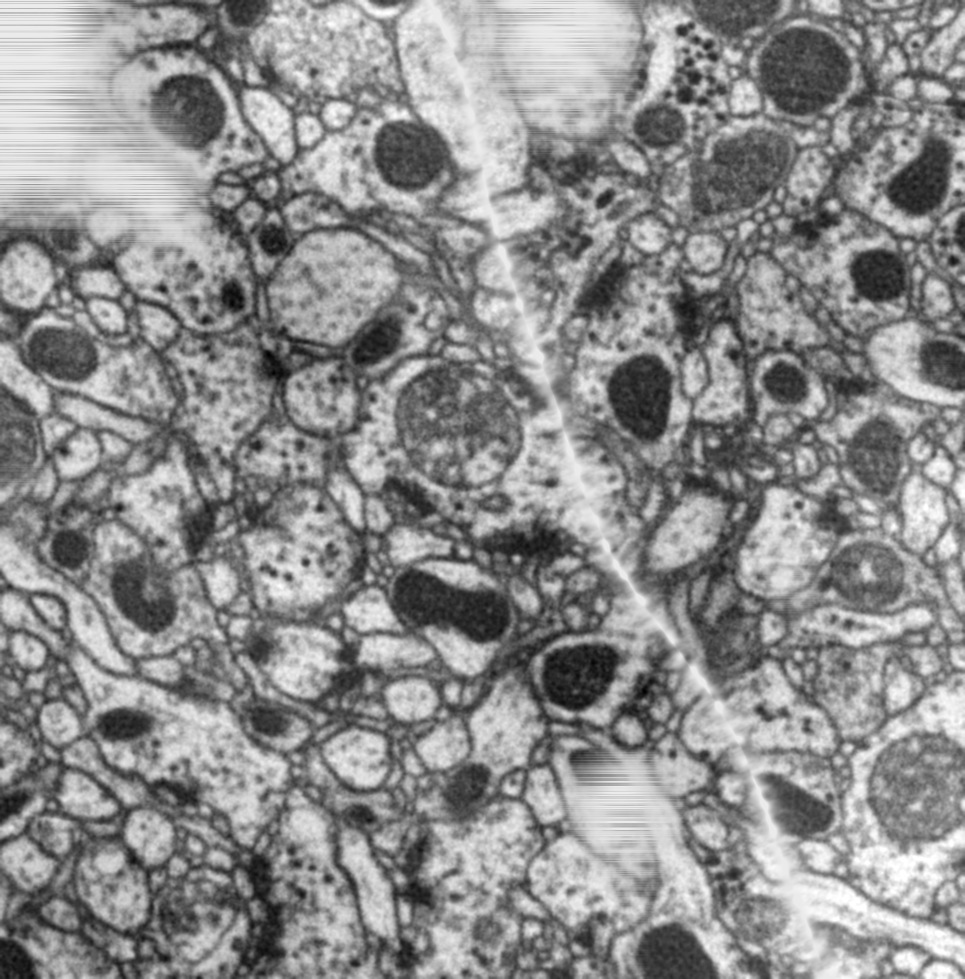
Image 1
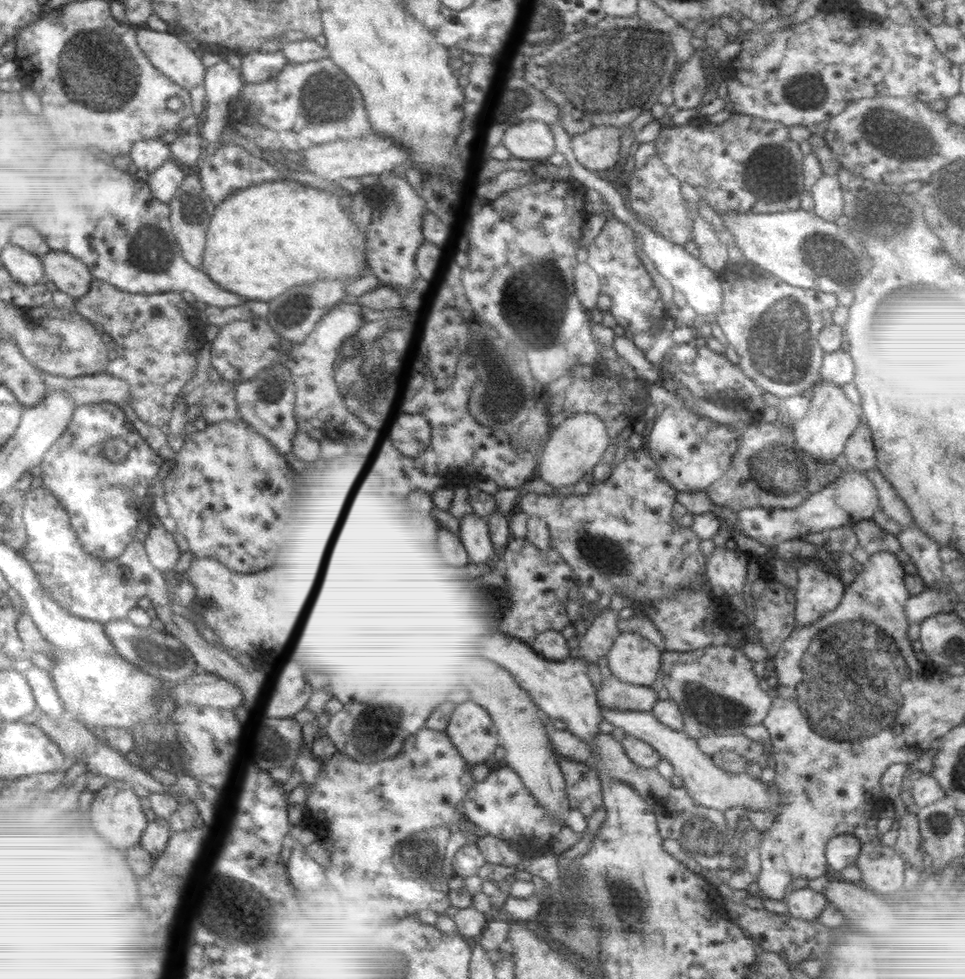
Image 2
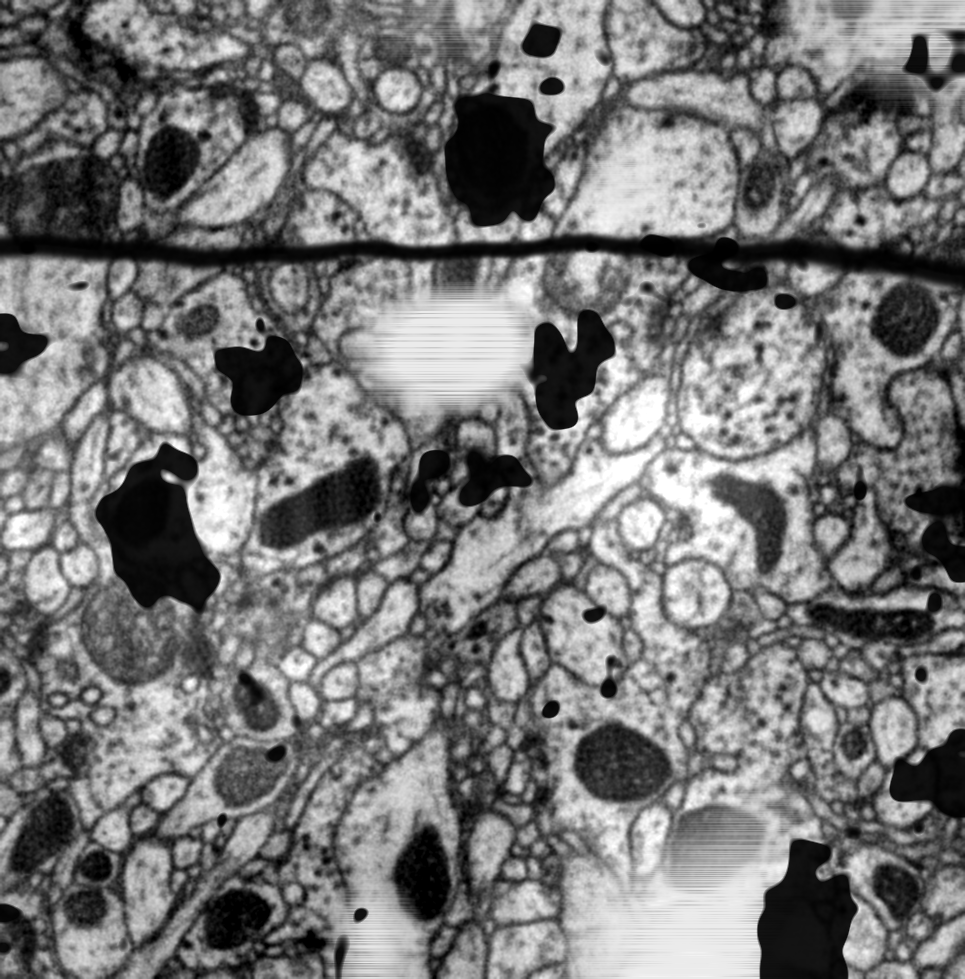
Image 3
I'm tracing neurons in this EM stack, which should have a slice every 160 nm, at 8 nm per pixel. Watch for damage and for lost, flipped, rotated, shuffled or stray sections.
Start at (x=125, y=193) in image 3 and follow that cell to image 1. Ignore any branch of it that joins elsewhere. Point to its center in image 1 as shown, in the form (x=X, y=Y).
(x=935, y=302)

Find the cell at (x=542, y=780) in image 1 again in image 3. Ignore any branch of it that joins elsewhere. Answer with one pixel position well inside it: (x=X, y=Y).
(x=508, y=681)

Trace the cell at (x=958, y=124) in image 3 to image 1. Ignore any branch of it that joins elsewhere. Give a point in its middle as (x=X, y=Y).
(x=109, y=316)

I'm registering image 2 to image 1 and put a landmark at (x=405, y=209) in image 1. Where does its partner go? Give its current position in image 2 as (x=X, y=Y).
(x=332, y=156)

